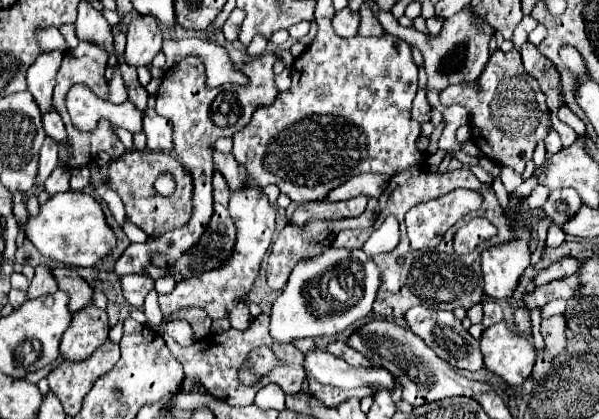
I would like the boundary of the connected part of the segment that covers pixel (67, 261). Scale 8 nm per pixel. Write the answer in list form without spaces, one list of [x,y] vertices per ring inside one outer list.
[[[61,192],[51,196],[39,206],[37,216],[29,216],[23,222],[25,238],[47,258],[65,266],[93,266],[103,260],[115,246],[115,234],[107,226],[101,204],[83,192]]]

